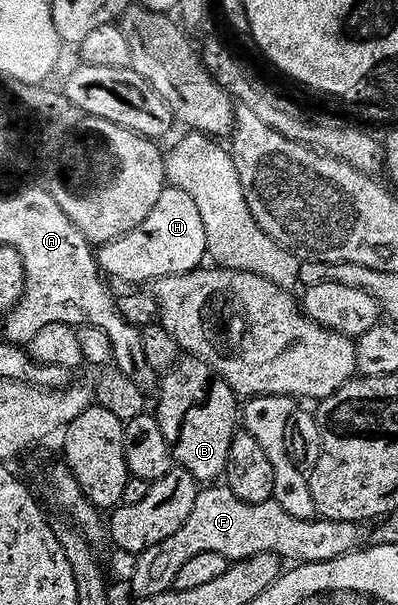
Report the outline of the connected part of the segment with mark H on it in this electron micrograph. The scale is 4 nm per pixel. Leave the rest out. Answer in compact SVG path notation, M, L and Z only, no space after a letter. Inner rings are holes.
M166 187L160 194L160 202L136 230L124 234L111 244L103 244L97 249L96 259L99 269L111 281L123 280L126 286L142 286L145 280L157 282L166 276L183 276L197 272L207 259L208 249L204 234L204 218L196 210L196 202L184 190Z

